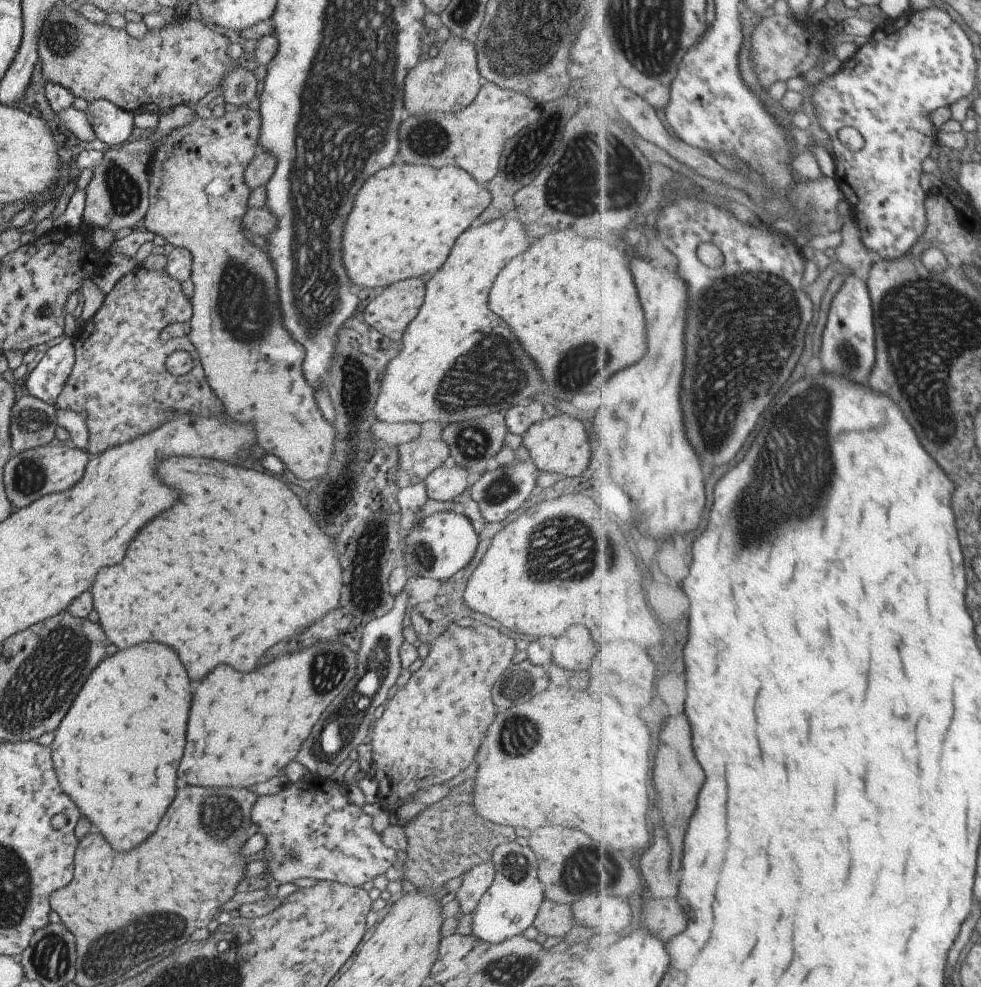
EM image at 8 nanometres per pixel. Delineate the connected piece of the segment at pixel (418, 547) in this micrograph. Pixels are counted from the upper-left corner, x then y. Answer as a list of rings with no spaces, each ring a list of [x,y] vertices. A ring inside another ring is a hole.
[[[453,511],[437,512],[417,520],[405,538],[405,550],[400,560],[405,560],[409,572],[414,576],[445,580],[453,576],[457,570],[465,568],[473,558],[477,541],[478,536],[463,514]]]

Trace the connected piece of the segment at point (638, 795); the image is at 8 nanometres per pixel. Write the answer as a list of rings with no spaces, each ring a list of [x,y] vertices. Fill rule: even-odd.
[[[549,686],[543,692],[529,698],[527,702],[503,709],[501,714],[497,714],[491,720],[489,730],[485,732],[487,738],[481,739],[481,748],[475,754],[474,762],[477,767],[473,778],[471,802],[475,814],[481,816],[483,820],[499,825],[509,825],[514,829],[527,828],[527,830],[533,830],[541,824],[541,820],[549,820],[549,824],[573,826],[573,828],[579,828],[581,832],[585,832],[589,836],[589,830],[595,826],[595,830],[591,832],[593,840],[611,840],[611,842],[621,840],[621,844],[631,844],[631,846],[639,846],[639,848],[647,846],[651,842],[651,834],[645,832],[647,828],[645,828],[643,820],[647,820],[647,810],[649,810],[649,804],[651,804],[649,782],[651,782],[651,774],[653,774],[653,764],[651,764],[653,734],[645,726],[645,722],[641,720],[639,715],[633,716],[633,718],[627,716],[621,705],[617,700],[613,700],[613,696],[589,696],[589,694],[583,694],[583,692],[565,690],[561,686]]]

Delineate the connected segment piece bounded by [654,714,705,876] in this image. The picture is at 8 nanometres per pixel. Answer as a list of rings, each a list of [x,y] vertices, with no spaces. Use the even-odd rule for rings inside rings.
[[[679,714],[677,718],[668,716],[663,720],[662,730],[659,734],[659,747],[657,751],[657,766],[654,774],[655,785],[658,788],[659,806],[663,818],[665,819],[665,828],[671,836],[671,848],[673,848],[673,858],[671,858],[671,872],[679,876],[681,872],[681,860],[683,860],[683,842],[685,842],[685,834],[687,834],[687,826],[689,820],[697,808],[697,796],[701,792],[701,786],[705,782],[705,772],[701,768],[701,764],[695,758],[695,750],[693,750],[693,736],[689,730],[689,722],[685,718],[685,714]]]

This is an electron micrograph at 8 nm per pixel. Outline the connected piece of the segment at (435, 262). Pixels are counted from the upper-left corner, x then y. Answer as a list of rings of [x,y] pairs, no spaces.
[[[401,162],[379,170],[359,190],[353,210],[347,218],[341,256],[348,279],[354,287],[359,284],[359,287],[367,286],[380,291],[405,278],[433,274],[437,268],[443,266],[457,236],[478,222],[489,203],[490,194],[484,184],[475,182],[469,173],[453,165],[434,169],[423,165],[409,166]]]

